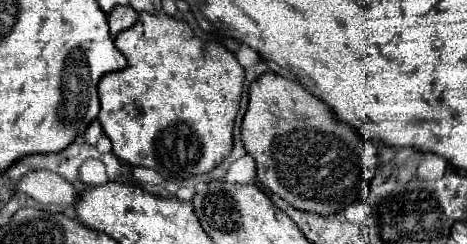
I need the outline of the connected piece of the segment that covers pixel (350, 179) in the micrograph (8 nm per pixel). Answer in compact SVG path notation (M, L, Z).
M266 72L250 84L250 102L242 120L240 138L246 152L256 162L258 180L264 188L278 194L290 206L320 216L344 212L344 206L366 200L370 192L370 180L376 176L376 170L380 166L378 148L374 150L370 142L366 142L346 124L338 124L330 108L310 96L298 82L286 80L272 72Z

